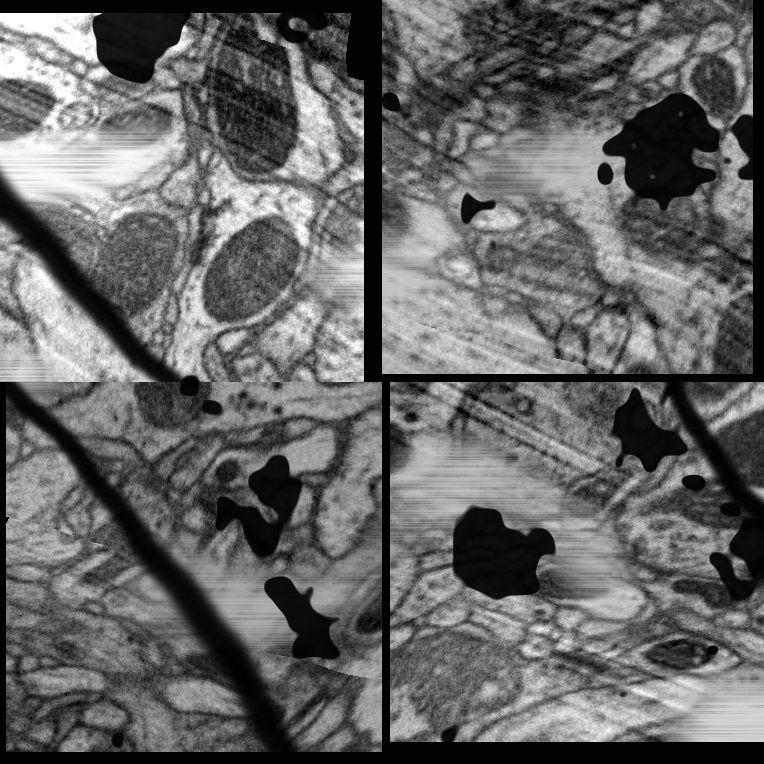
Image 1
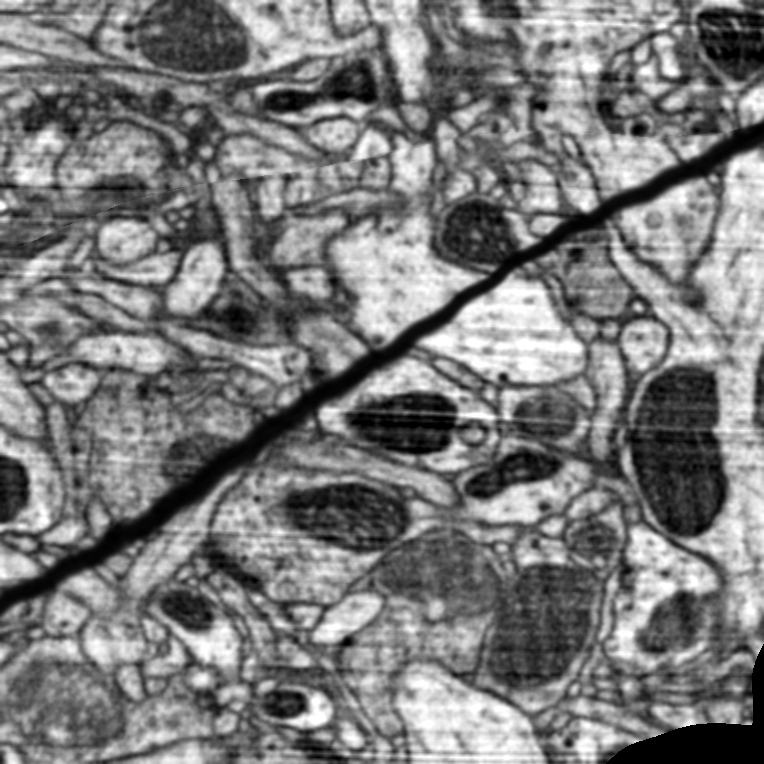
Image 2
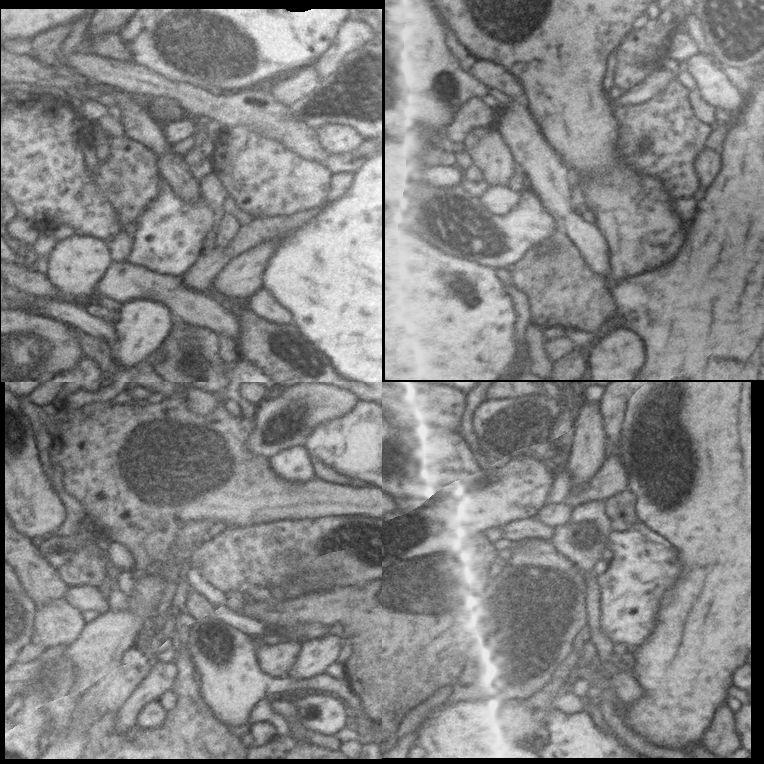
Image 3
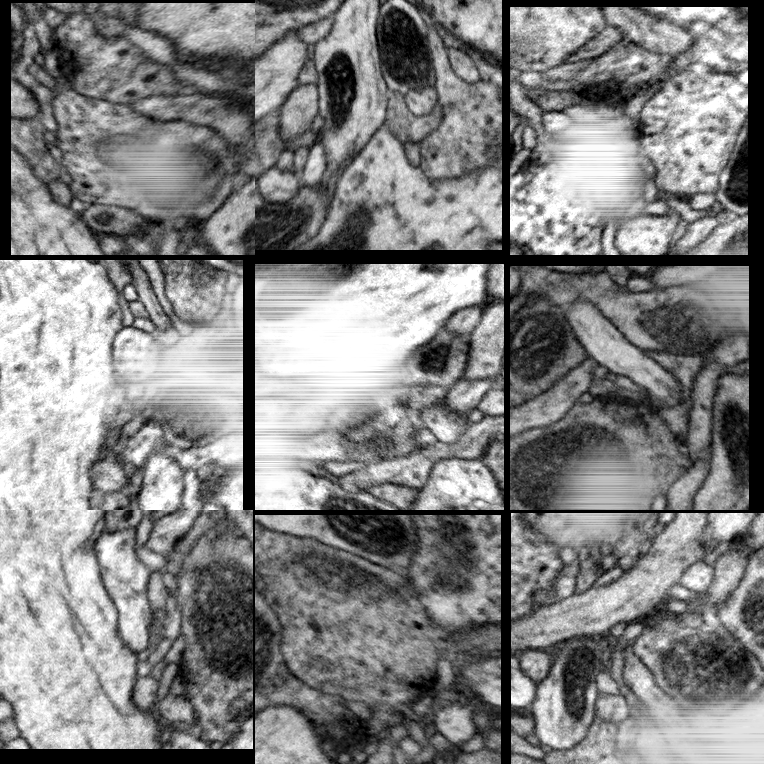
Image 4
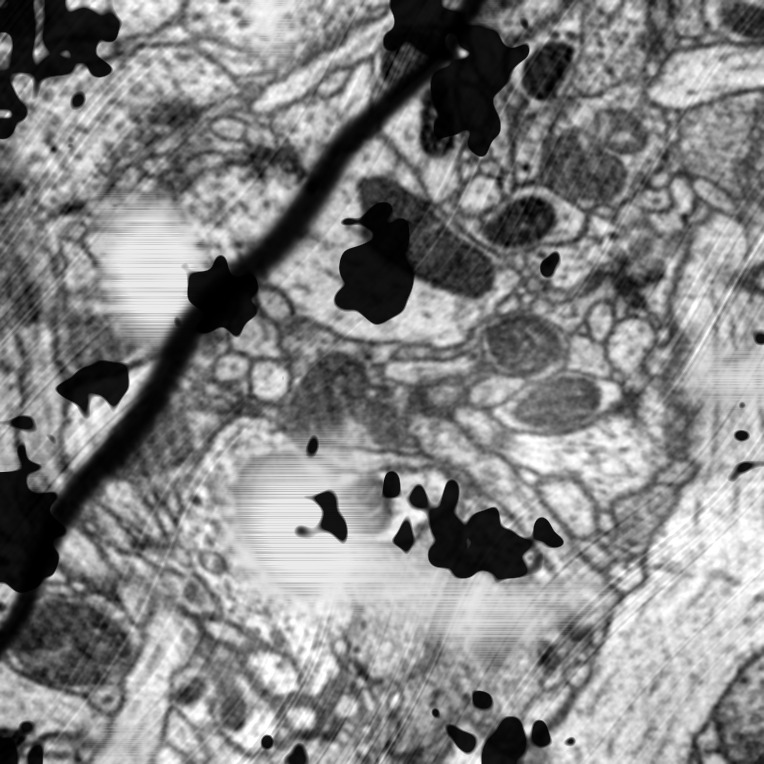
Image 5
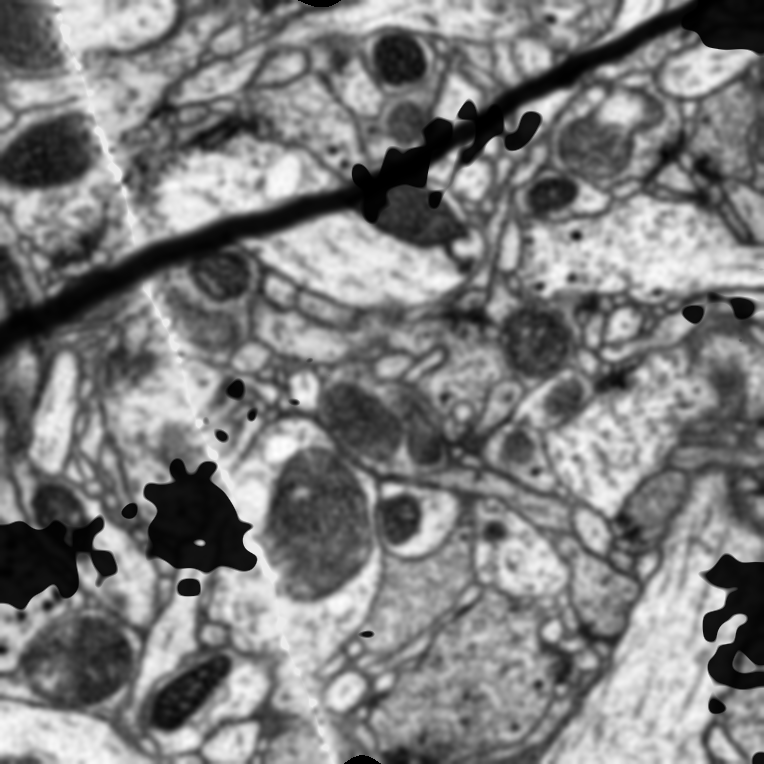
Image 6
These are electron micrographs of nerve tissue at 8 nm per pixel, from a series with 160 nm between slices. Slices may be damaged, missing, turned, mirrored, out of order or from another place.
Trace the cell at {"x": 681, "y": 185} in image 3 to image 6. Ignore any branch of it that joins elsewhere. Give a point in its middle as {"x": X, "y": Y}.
{"x": 601, "y": 139}

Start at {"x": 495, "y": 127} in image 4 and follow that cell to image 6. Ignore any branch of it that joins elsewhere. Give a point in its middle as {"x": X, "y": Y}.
{"x": 306, "y": 111}

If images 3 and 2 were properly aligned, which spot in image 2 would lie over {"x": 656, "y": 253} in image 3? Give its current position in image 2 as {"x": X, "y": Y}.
{"x": 677, "y": 233}

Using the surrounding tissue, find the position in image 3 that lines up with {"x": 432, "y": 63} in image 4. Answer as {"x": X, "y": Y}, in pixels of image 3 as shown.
{"x": 325, "y": 90}

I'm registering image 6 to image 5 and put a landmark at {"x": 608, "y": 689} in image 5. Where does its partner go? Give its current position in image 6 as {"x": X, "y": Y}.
{"x": 628, "y": 685}

